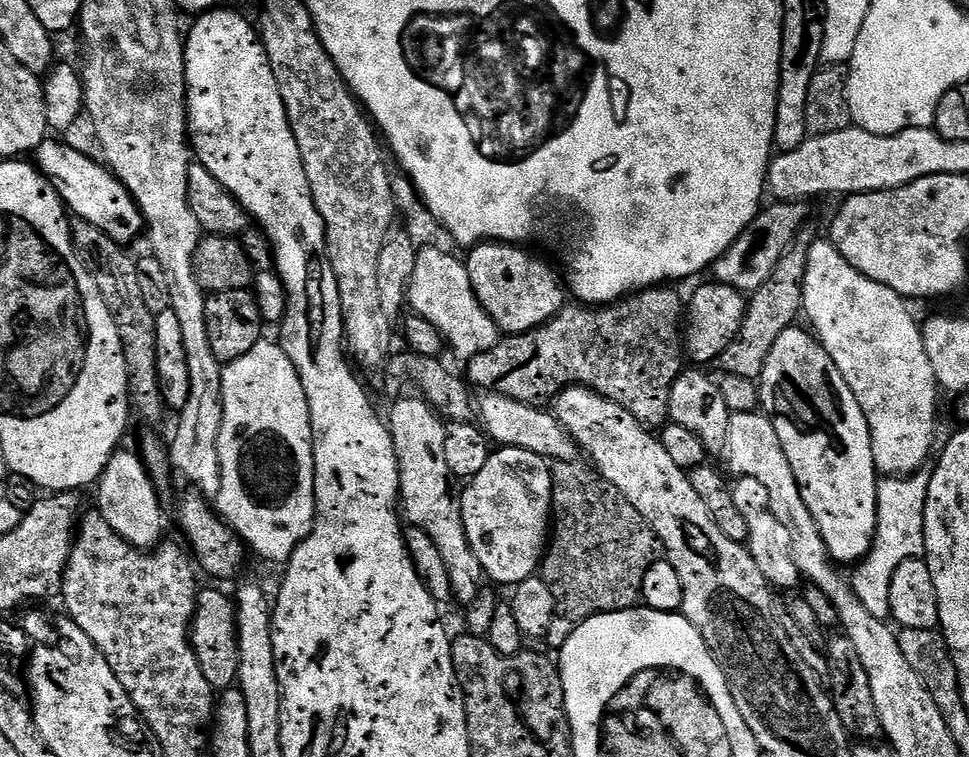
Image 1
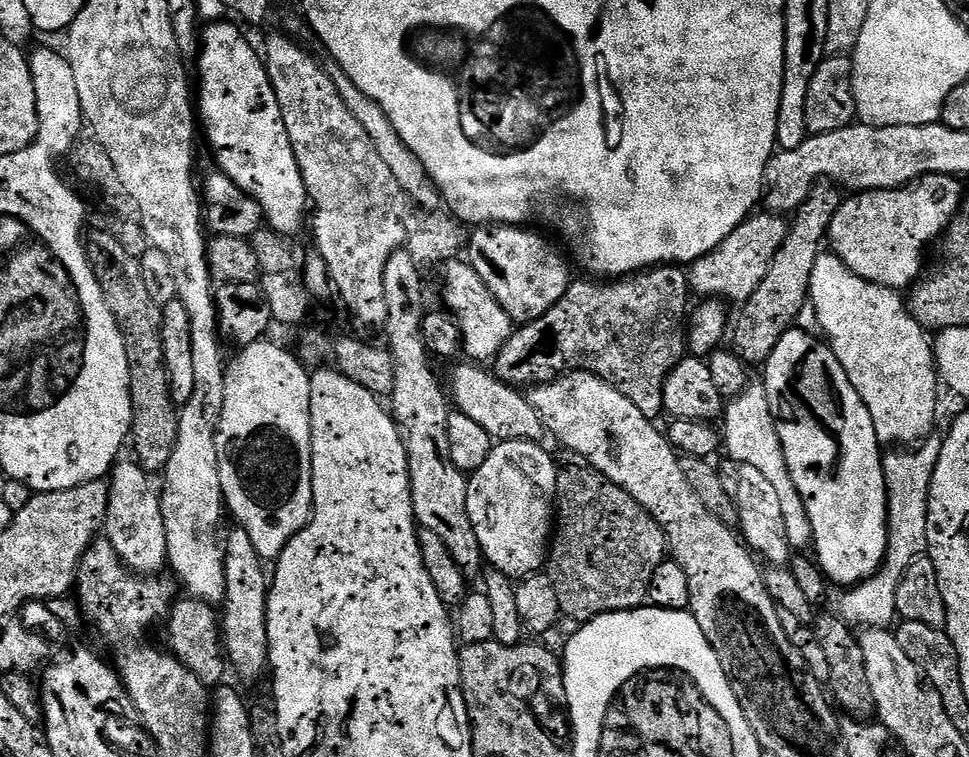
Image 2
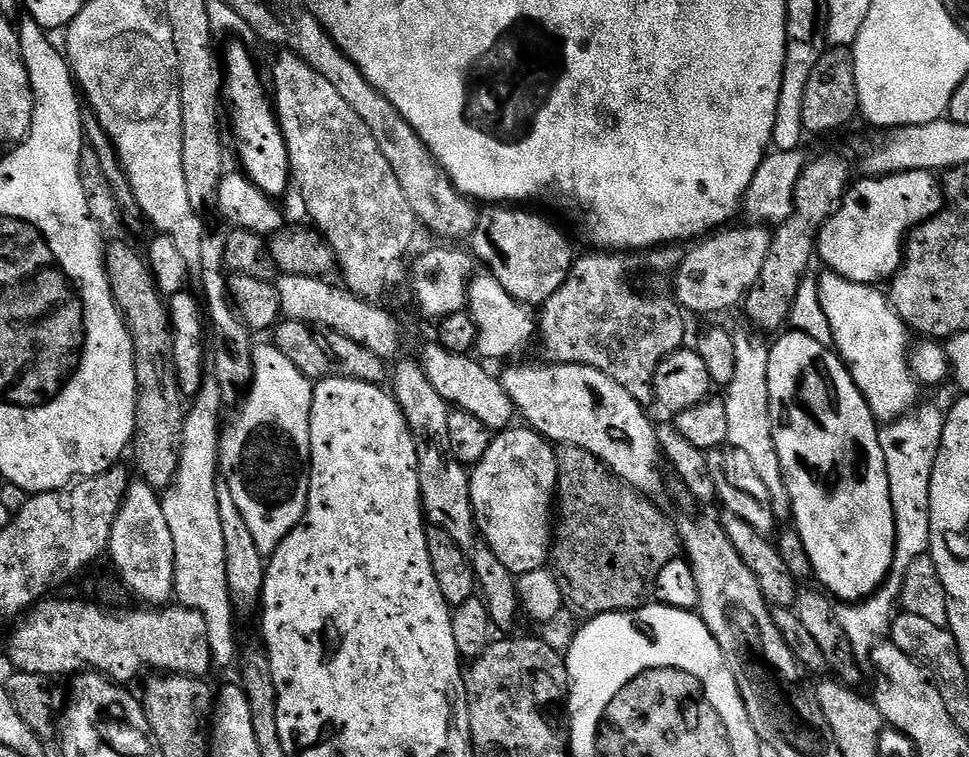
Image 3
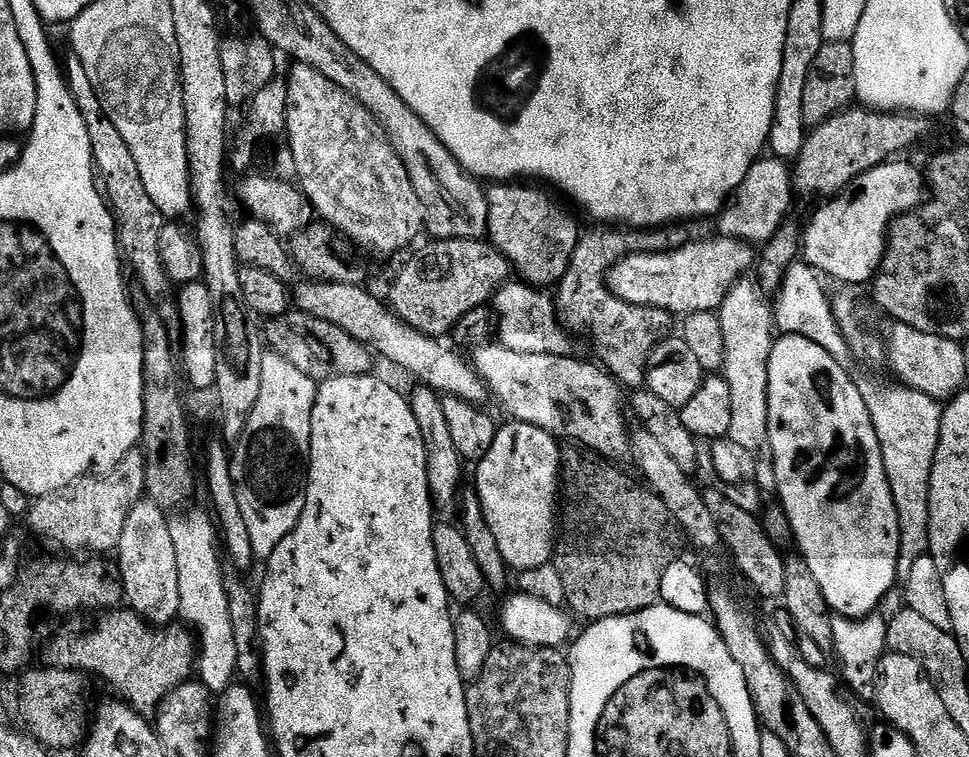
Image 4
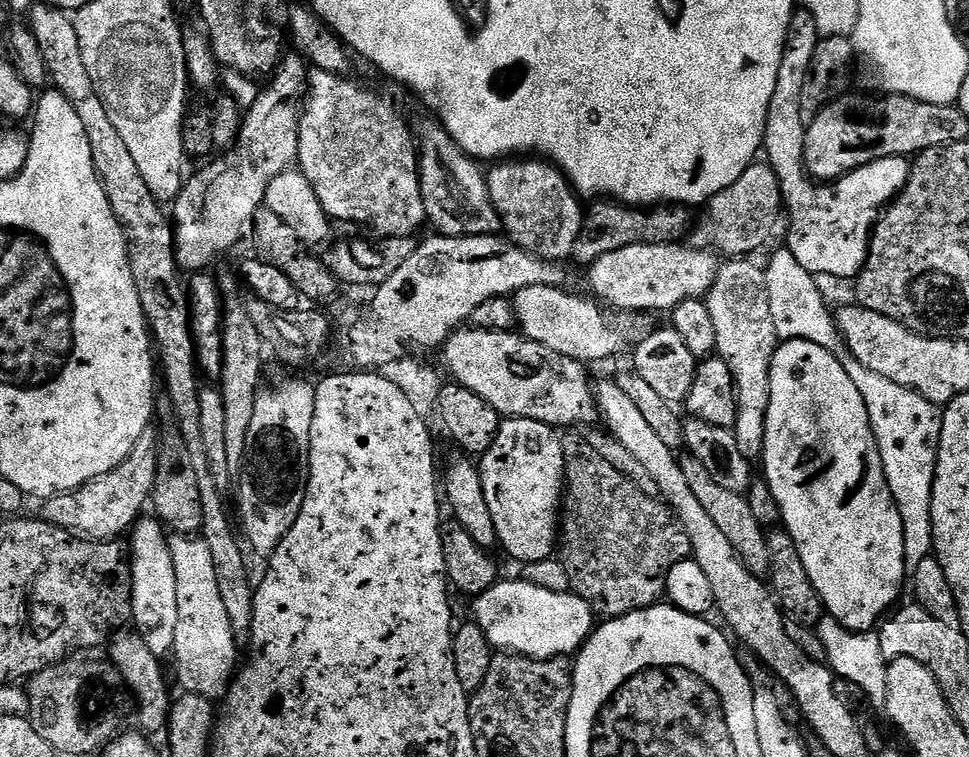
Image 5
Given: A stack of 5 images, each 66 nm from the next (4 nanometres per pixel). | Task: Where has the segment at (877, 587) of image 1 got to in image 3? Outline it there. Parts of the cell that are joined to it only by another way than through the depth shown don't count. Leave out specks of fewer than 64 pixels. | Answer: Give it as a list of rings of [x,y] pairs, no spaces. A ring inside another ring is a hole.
[[[923,404],[901,420],[885,423],[880,428],[896,531],[894,562],[888,576],[867,600],[836,604],[838,622],[842,622],[842,630],[846,630],[846,638],[850,638],[850,646],[854,646],[854,655],[860,662],[867,661],[876,645],[889,639],[892,622],[898,612],[900,587],[902,582],[906,582],[906,570],[910,570],[914,558],[925,555],[930,549],[930,474],[934,474],[934,462],[942,442],[945,413],[939,412],[932,404]]]

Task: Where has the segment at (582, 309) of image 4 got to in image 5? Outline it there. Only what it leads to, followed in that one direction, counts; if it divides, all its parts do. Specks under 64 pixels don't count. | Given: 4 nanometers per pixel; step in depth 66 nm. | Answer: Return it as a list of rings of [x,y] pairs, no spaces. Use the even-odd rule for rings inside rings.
[[[611,198],[601,199],[585,215],[584,225],[578,234],[571,259],[583,266],[590,266],[599,256],[622,250],[631,244],[674,244],[683,241],[694,227],[693,209],[683,204],[652,206],[645,210],[640,206],[621,204]]]

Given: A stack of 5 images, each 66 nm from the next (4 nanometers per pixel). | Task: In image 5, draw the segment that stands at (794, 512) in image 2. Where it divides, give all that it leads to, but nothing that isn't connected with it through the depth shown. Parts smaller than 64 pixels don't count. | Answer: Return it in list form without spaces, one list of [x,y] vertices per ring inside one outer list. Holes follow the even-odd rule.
[[[732,258],[721,267],[716,281],[708,292],[706,303],[710,310],[710,318],[714,318],[714,334],[716,335],[716,352],[730,366],[730,374],[736,383],[736,426],[734,435],[738,442],[738,450],[749,462],[756,462],[763,457],[764,439],[766,438],[766,410],[770,402],[770,366],[778,347],[774,318],[770,318],[770,294],[766,290],[764,268],[751,264],[748,258]]]

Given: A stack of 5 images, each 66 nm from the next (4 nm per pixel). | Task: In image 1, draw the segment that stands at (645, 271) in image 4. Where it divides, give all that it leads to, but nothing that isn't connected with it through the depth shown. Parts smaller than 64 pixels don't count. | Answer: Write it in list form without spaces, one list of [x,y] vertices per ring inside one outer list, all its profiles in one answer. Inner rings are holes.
[[[772,202],[772,205],[761,207],[756,213],[755,220],[744,233],[734,241],[728,248],[726,254],[722,254],[714,265],[715,279],[722,284],[729,284],[736,287],[740,292],[751,294],[756,292],[762,286],[762,282],[766,282],[766,278],[770,278],[770,274],[774,274],[774,266],[778,266],[778,262],[782,258],[782,254],[786,254],[796,241],[797,232],[805,227],[804,224],[808,220],[809,205],[804,202]]]

